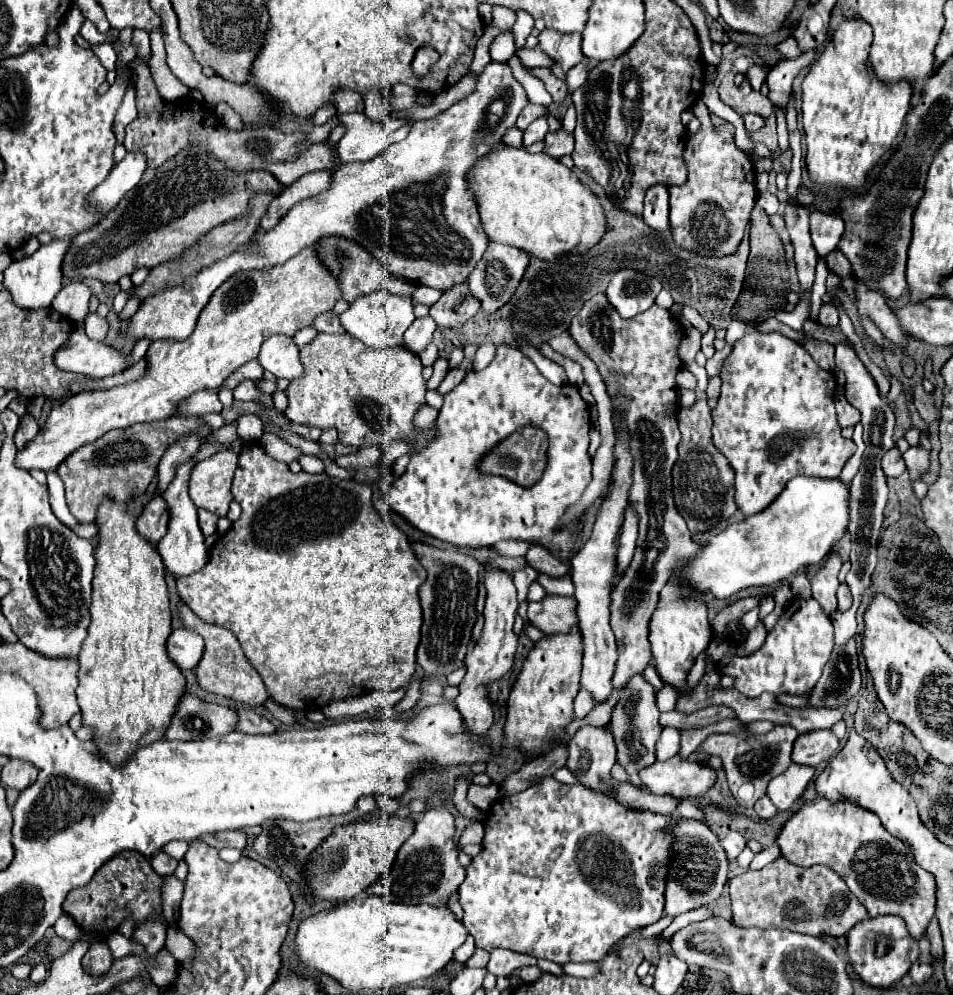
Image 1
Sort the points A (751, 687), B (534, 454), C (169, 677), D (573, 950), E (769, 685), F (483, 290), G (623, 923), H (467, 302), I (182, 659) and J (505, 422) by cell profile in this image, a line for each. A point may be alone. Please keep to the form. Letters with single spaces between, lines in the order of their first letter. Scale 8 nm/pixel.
A E
B
C
D G
F
H
I
J

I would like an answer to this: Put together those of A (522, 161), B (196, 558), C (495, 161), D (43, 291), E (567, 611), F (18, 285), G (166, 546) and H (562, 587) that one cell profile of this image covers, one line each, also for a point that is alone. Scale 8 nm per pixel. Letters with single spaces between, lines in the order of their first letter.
A C
B G
D F
E
H

